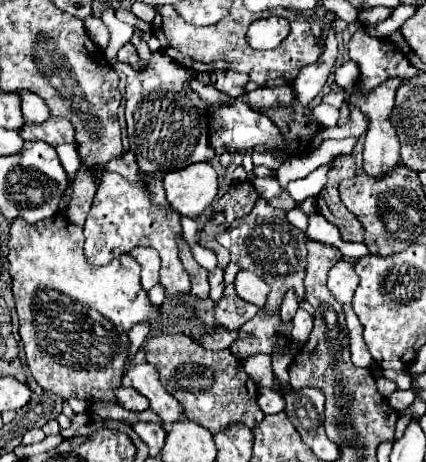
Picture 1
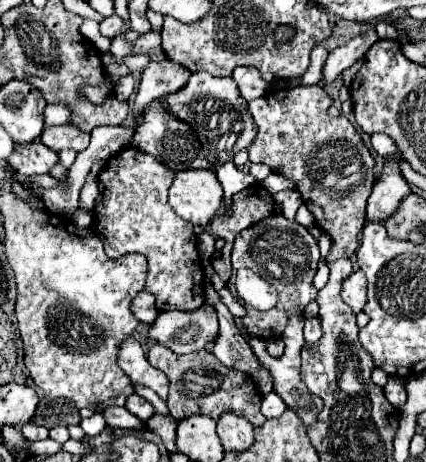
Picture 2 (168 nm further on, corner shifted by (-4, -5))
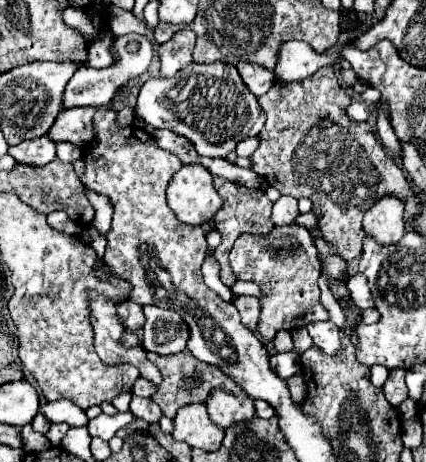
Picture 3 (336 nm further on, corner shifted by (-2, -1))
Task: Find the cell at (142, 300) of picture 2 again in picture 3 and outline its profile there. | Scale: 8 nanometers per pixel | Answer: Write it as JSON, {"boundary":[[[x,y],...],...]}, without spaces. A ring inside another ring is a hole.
{"boundary":[[[127,299],[127,301],[123,301],[123,303],[117,305],[117,315],[119,315],[121,323],[125,325],[125,329],[129,329],[129,331],[137,331],[145,323],[145,319],[143,319],[143,307],[137,305],[131,299]]]}

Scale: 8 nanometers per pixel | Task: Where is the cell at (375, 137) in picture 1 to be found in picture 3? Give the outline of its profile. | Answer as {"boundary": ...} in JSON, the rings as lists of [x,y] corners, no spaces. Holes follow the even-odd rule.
{"boundary":[[[395,195],[379,199],[363,217],[363,229],[373,235],[379,243],[391,245],[405,235],[405,203]]]}

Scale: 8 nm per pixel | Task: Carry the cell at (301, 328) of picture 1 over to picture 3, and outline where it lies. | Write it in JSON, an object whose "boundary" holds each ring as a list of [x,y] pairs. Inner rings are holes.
{"boundary":[[[315,321],[307,325],[307,331],[313,339],[313,343],[323,351],[323,353],[337,353],[341,349],[339,343],[339,333],[337,333],[337,325],[333,325],[331,321]]]}

